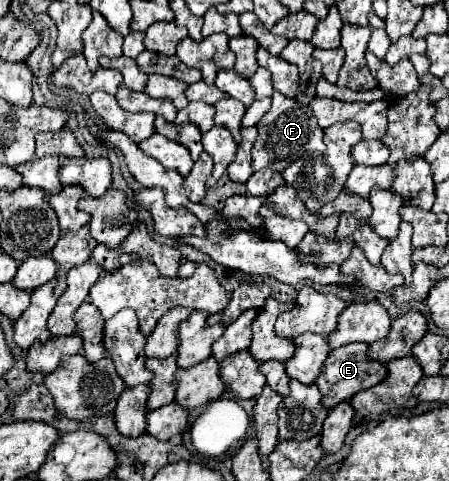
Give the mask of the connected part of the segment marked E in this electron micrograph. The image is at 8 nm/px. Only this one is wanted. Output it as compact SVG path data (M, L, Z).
M347 344L347 346L341 346L341 348L335 348L331 350L331 354L327 356L325 360L325 366L323 366L323 372L321 376L315 380L315 386L319 388L319 392L323 394L321 402L325 408L333 408L337 406L339 402L347 402L353 398L355 392L359 390L365 390L365 388L371 388L375 384L379 384L385 376L387 376L387 370L383 364L379 362L371 362L367 356L367 344Z

